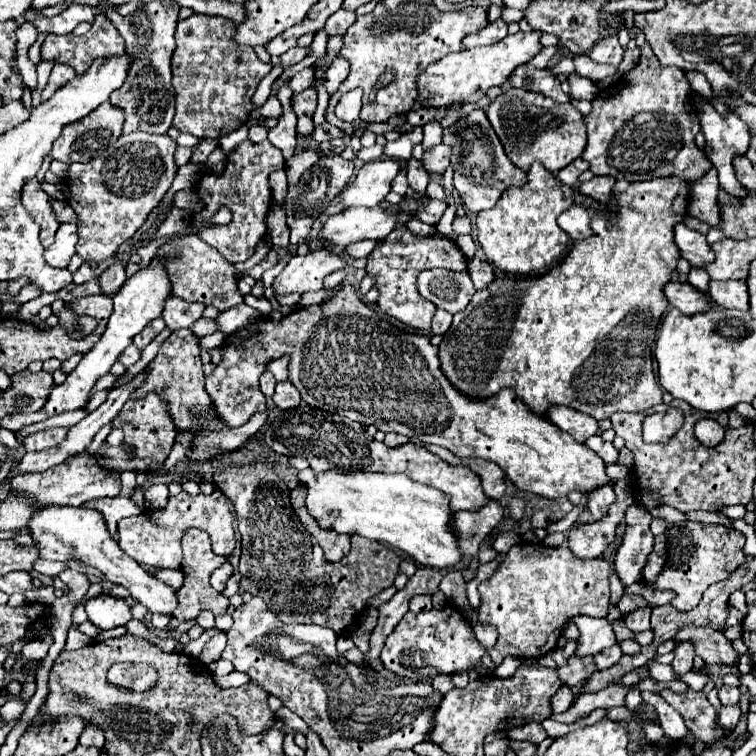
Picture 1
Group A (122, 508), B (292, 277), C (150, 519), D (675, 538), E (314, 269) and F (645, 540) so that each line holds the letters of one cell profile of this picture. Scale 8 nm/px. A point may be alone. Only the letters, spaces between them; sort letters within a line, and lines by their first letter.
A
B E
C
D
F

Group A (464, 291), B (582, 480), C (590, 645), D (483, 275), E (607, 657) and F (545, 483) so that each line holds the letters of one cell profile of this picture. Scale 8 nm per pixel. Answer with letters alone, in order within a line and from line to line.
A
B F
C
D
E

